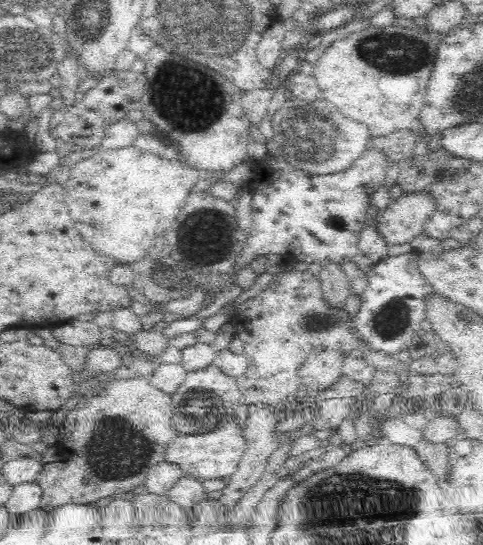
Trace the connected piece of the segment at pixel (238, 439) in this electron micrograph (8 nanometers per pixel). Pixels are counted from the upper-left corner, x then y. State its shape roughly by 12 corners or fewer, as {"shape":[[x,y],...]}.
{"shape":[[244,429],[178,435],[164,461],[199,481],[237,472]]}

